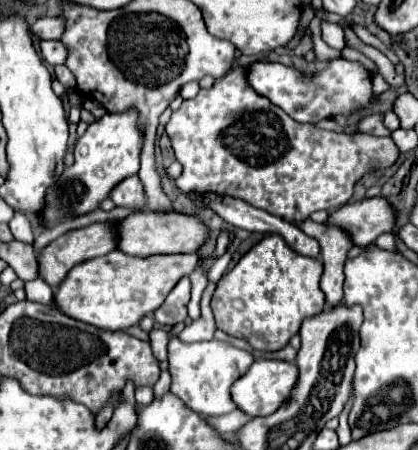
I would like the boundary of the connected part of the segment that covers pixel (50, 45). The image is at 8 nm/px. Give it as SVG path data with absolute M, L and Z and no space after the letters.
M41 41L41 57L51 65L59 65L65 61L67 49L61 41Z

